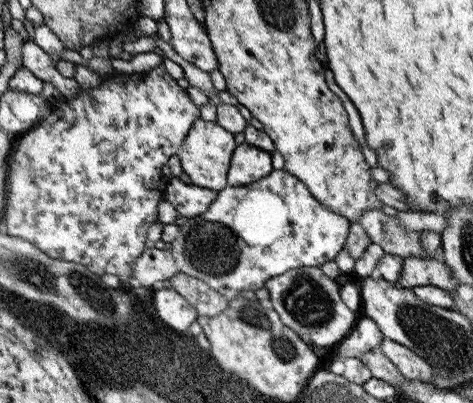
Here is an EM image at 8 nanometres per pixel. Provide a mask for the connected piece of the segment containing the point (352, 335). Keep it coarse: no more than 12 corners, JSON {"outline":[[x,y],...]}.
{"outline":[[360,314],[337,345],[342,359],[377,350],[378,325]]}

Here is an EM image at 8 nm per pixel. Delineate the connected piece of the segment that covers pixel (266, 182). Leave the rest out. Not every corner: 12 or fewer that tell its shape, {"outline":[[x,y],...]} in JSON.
{"outline":[[292,173],[226,185],[180,226],[179,272],[229,301],[344,249]]}

